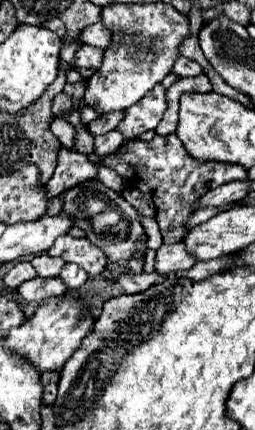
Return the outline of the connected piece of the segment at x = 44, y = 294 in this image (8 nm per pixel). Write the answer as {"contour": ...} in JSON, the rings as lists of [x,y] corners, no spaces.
{"contour":[[[36,277],[36,279],[30,279],[18,287],[18,293],[22,299],[36,301],[36,303],[42,303],[52,297],[62,297],[66,291],[68,291],[68,287],[58,277],[54,277],[54,279]]]}

